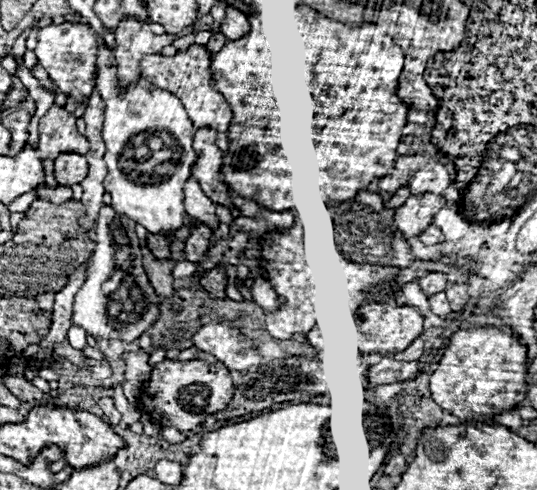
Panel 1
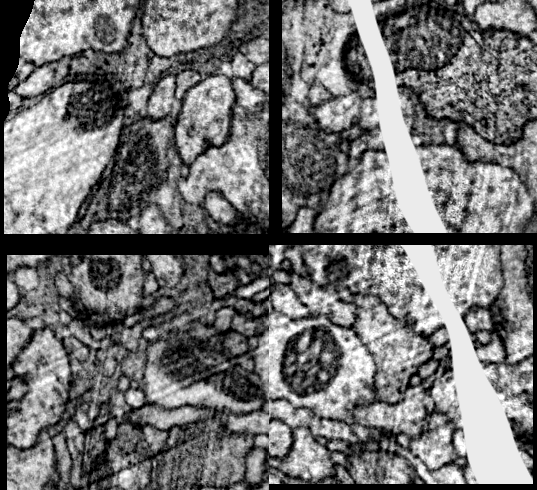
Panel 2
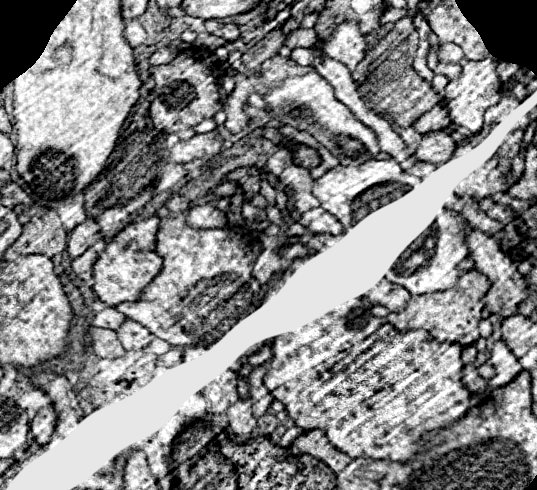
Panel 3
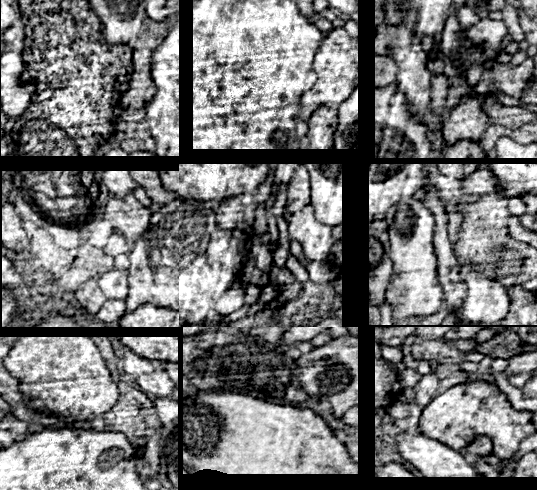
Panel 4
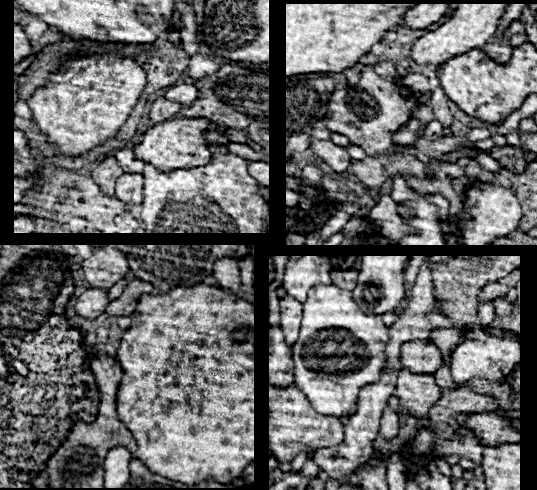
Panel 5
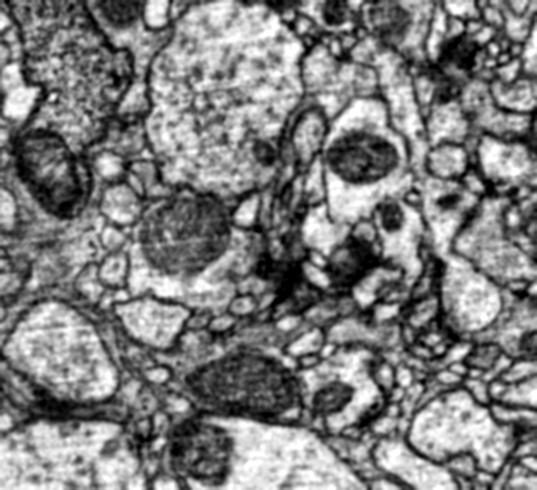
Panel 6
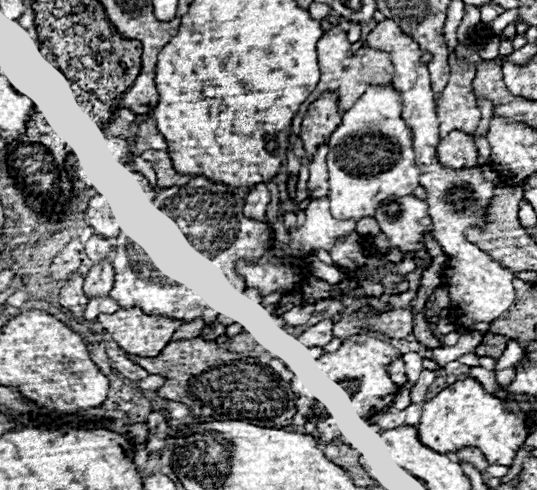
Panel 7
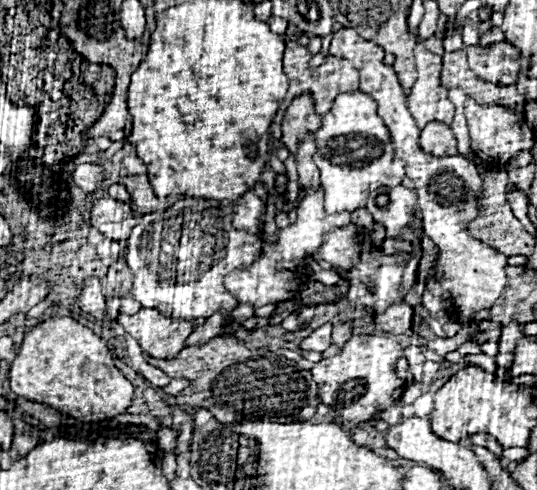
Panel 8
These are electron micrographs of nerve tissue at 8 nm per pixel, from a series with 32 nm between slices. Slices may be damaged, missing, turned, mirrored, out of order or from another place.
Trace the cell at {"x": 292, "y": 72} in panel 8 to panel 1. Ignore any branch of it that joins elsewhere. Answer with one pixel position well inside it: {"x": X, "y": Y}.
{"x": 186, "y": 74}

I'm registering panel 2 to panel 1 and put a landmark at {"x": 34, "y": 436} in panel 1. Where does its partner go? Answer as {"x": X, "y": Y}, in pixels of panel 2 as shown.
{"x": 31, "y": 412}

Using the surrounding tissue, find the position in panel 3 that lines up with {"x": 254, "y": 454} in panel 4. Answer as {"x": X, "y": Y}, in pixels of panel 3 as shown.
{"x": 69, "y": 111}

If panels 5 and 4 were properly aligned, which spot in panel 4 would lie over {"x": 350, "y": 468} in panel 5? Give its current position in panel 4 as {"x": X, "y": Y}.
{"x": 405, "y": 38}

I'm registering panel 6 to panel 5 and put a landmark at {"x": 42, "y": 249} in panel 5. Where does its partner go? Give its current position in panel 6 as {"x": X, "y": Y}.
{"x": 59, "y": 218}

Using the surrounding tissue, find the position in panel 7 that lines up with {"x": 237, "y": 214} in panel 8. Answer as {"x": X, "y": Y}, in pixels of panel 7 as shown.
{"x": 249, "y": 203}

